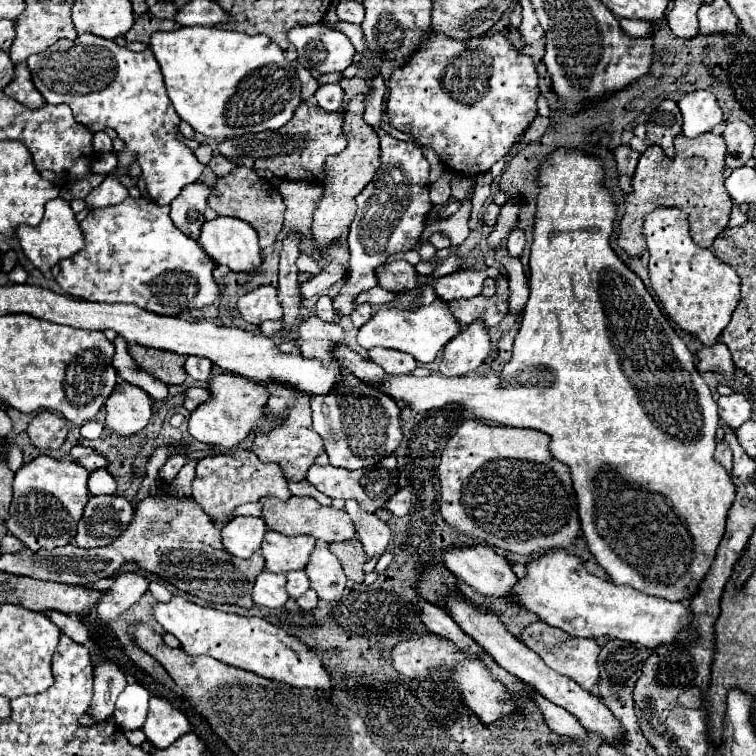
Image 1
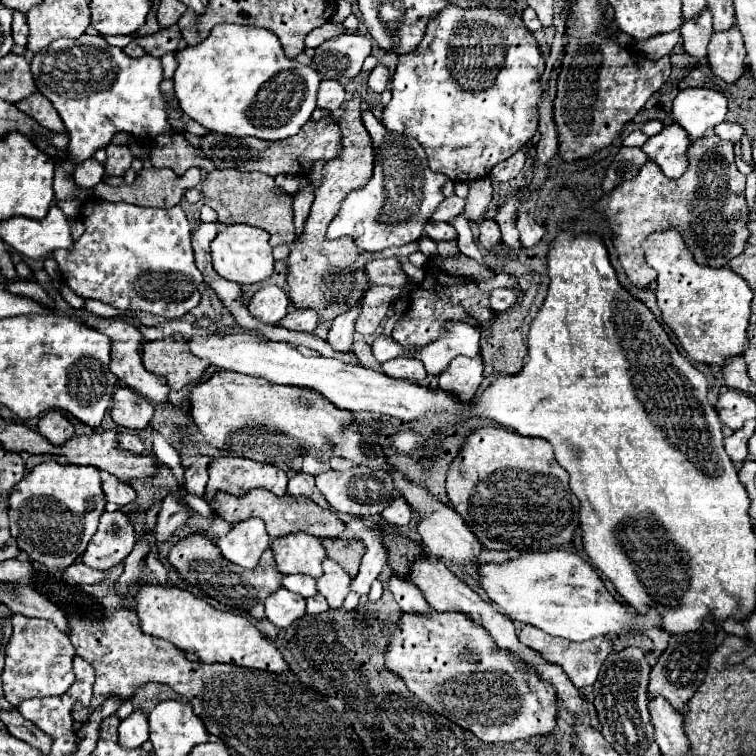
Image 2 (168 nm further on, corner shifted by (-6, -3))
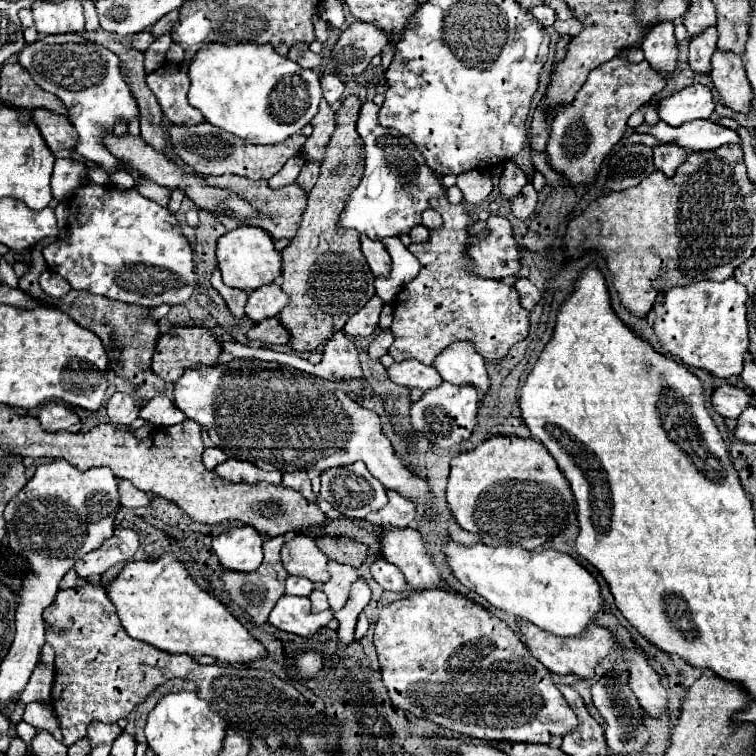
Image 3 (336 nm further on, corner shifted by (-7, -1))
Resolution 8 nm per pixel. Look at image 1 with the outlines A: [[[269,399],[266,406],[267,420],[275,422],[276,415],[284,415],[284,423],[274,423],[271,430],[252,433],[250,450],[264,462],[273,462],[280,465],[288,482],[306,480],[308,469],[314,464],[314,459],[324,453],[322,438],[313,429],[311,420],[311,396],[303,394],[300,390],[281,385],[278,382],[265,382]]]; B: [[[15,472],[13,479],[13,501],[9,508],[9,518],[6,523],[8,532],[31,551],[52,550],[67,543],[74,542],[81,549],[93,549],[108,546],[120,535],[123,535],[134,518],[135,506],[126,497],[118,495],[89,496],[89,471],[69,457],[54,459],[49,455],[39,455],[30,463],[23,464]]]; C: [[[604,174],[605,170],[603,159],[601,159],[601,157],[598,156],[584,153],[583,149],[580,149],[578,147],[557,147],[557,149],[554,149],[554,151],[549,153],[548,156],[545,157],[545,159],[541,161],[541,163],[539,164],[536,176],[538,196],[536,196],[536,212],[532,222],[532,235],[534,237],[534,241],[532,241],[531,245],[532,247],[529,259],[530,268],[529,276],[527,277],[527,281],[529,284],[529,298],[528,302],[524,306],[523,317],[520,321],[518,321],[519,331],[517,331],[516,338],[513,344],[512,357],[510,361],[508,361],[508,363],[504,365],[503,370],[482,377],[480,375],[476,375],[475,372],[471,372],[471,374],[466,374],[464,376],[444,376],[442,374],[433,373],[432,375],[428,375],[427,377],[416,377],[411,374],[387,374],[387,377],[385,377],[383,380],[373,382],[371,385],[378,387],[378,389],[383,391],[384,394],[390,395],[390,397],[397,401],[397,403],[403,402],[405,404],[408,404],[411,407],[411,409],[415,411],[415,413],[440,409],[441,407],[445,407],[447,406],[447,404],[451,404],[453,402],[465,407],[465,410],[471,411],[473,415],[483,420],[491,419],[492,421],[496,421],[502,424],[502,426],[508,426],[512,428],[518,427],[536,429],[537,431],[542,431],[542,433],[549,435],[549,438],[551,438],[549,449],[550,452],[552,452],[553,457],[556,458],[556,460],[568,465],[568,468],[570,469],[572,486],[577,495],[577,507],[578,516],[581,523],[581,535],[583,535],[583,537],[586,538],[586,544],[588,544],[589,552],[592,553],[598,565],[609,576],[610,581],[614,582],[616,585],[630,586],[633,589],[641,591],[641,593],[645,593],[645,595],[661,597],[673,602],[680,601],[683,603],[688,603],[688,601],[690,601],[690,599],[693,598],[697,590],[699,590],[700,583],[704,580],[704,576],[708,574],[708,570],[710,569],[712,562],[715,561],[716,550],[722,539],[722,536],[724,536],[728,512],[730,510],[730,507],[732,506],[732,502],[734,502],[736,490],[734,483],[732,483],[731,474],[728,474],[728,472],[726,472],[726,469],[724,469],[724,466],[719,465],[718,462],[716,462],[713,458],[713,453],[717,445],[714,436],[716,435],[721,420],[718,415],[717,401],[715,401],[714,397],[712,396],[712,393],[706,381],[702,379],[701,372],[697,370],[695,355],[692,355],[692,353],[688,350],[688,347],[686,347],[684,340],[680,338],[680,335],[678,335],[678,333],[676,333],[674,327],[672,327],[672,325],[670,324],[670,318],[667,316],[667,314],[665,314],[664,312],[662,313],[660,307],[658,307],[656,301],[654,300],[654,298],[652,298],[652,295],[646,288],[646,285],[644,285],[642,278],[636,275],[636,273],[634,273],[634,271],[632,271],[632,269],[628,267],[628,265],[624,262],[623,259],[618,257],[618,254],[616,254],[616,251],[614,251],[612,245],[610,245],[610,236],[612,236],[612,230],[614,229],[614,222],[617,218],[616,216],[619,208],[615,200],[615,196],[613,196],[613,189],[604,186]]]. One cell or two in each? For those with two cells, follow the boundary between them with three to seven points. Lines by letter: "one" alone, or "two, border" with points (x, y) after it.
A: one
B: two, border (89, 496), (77, 522), (76, 532), (72, 540)
C: one

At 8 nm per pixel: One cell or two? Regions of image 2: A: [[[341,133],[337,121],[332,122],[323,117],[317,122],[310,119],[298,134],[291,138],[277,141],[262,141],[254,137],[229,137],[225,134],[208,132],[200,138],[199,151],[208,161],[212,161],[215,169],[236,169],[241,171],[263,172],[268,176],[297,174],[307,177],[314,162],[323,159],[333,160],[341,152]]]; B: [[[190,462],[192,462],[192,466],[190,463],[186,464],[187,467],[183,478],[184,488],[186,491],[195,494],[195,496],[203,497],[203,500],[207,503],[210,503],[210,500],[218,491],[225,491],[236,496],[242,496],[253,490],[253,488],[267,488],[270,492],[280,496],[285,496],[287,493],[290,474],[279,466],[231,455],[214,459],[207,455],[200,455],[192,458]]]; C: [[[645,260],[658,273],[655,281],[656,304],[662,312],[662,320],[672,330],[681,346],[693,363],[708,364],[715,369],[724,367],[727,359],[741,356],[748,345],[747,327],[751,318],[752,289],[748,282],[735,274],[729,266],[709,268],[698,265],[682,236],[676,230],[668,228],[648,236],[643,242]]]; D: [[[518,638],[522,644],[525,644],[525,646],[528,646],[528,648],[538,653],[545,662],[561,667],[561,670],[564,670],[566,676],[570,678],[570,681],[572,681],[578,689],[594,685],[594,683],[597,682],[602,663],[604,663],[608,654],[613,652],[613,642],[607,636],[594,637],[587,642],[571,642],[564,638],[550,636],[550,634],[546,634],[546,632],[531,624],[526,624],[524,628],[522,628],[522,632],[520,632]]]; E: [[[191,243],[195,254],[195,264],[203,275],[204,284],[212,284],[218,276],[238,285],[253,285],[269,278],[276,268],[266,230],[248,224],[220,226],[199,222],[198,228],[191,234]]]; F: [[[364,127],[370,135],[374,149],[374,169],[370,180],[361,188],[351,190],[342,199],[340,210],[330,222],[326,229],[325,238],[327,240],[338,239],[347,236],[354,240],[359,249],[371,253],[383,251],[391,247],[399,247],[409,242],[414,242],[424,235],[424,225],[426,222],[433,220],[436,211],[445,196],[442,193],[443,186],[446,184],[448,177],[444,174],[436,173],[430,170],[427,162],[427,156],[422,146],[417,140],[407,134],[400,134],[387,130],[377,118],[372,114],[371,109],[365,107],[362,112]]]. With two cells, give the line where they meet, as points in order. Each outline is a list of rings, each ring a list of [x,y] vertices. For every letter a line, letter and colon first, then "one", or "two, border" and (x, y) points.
A: one
B: two, border (212, 458), (207, 467), (208, 478), (203, 497)
C: one
D: one
E: two, border (220, 227), (210, 243), (211, 265), (219, 275)
F: one

